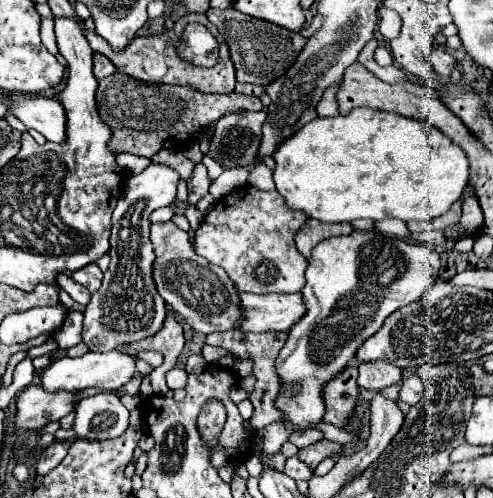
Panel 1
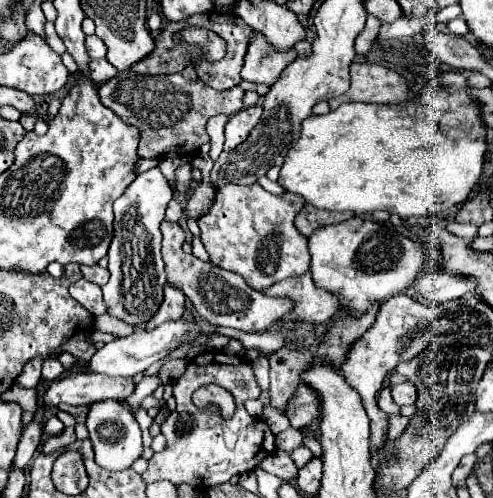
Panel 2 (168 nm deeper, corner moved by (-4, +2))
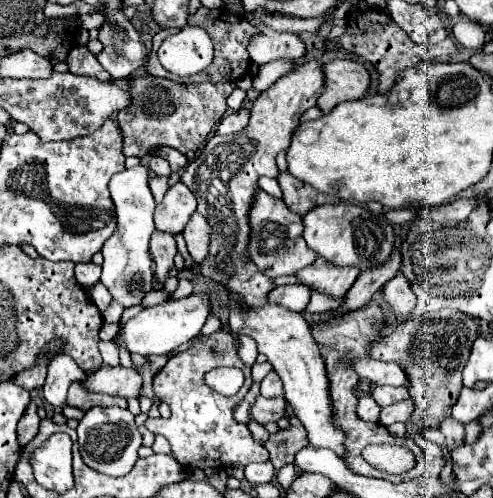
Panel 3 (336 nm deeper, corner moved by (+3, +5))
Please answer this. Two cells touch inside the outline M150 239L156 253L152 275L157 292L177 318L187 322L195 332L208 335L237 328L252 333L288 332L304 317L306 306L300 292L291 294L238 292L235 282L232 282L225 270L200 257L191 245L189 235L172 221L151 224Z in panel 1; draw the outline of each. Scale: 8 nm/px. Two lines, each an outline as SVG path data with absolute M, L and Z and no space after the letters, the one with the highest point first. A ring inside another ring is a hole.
M172 221L151 224L150 239L156 253L152 275L157 292L179 320L205 335L240 328L240 320L244 318L240 295L235 282L222 267L200 257L191 245L189 235Z
M238 292L240 295L240 310L244 318L240 320L240 331L252 333L288 332L304 317L306 306L302 293L250 293Z

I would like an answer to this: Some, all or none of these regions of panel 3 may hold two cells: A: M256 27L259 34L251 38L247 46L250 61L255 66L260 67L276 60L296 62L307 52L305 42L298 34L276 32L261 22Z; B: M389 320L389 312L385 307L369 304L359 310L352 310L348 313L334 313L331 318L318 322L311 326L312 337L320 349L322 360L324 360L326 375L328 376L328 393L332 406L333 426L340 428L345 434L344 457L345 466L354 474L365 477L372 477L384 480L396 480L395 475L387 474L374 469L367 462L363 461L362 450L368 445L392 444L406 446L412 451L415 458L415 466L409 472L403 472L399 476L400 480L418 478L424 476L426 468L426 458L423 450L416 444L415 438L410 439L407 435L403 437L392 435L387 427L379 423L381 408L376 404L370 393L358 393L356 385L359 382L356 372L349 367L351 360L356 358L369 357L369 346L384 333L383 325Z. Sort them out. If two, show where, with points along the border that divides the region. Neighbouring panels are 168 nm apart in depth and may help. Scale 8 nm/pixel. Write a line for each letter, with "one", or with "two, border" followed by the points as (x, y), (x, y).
A: one
B: two, border (358, 393), (356, 395), (356, 414), (364, 420), (378, 423)

